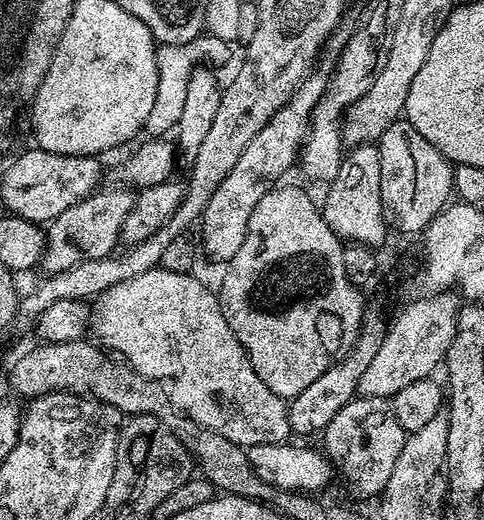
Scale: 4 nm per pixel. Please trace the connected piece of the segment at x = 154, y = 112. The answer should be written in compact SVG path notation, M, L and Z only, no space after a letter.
M201 34L197 39L183 44L162 44L157 49L158 86L157 96L144 127L151 136L163 136L178 125L181 118L182 107L185 106L187 79L194 68L208 66L218 68L225 65L231 58L231 48L219 34Z

